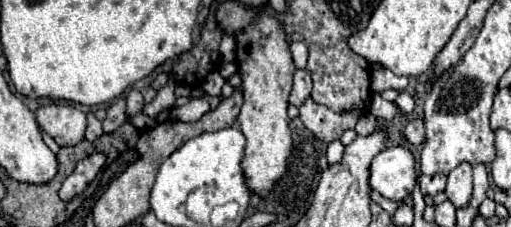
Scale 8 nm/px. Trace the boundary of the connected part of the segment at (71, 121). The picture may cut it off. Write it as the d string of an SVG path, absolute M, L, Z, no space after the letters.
M42 105L34 111L38 125L60 145L72 147L84 139L86 115L70 105Z

